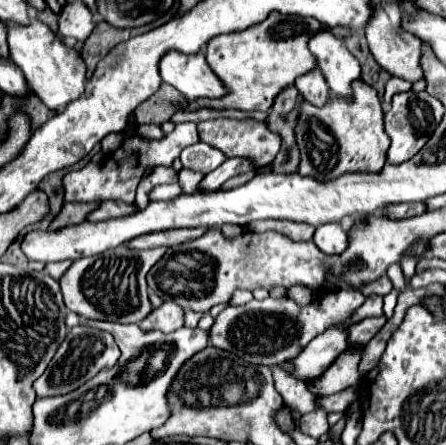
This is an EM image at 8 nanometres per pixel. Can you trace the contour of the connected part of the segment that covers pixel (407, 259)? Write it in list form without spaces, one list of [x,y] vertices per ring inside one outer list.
[[[412,250],[408,252],[405,257],[404,256],[402,257],[400,265],[403,274],[407,278],[407,280],[410,279],[415,274],[417,263],[418,259]]]

